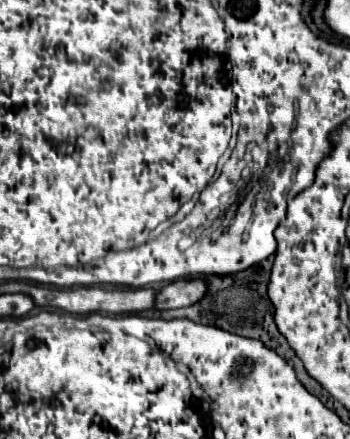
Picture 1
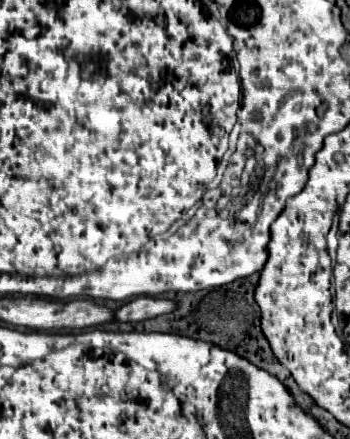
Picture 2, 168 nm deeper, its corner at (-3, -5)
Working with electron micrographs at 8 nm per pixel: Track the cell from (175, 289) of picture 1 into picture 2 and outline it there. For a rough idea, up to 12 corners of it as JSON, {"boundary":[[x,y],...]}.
{"boundary":[[137,297],[115,311],[117,321],[145,321],[175,311],[171,299]]}

